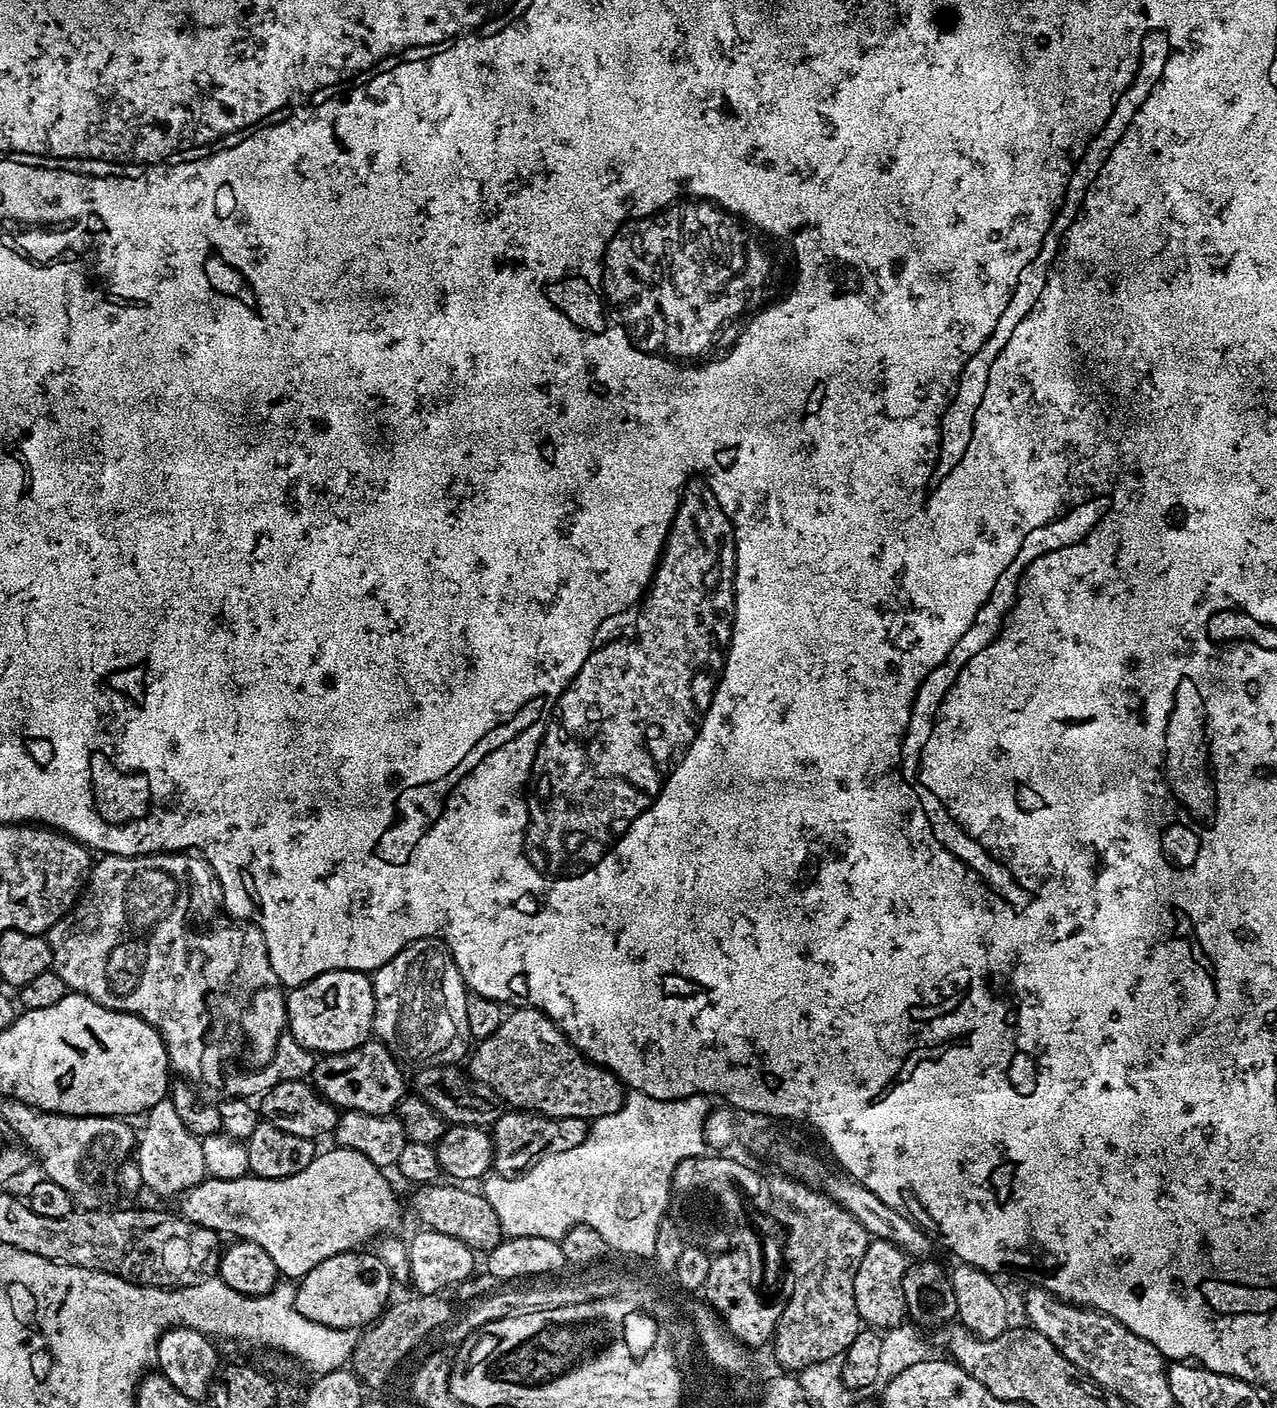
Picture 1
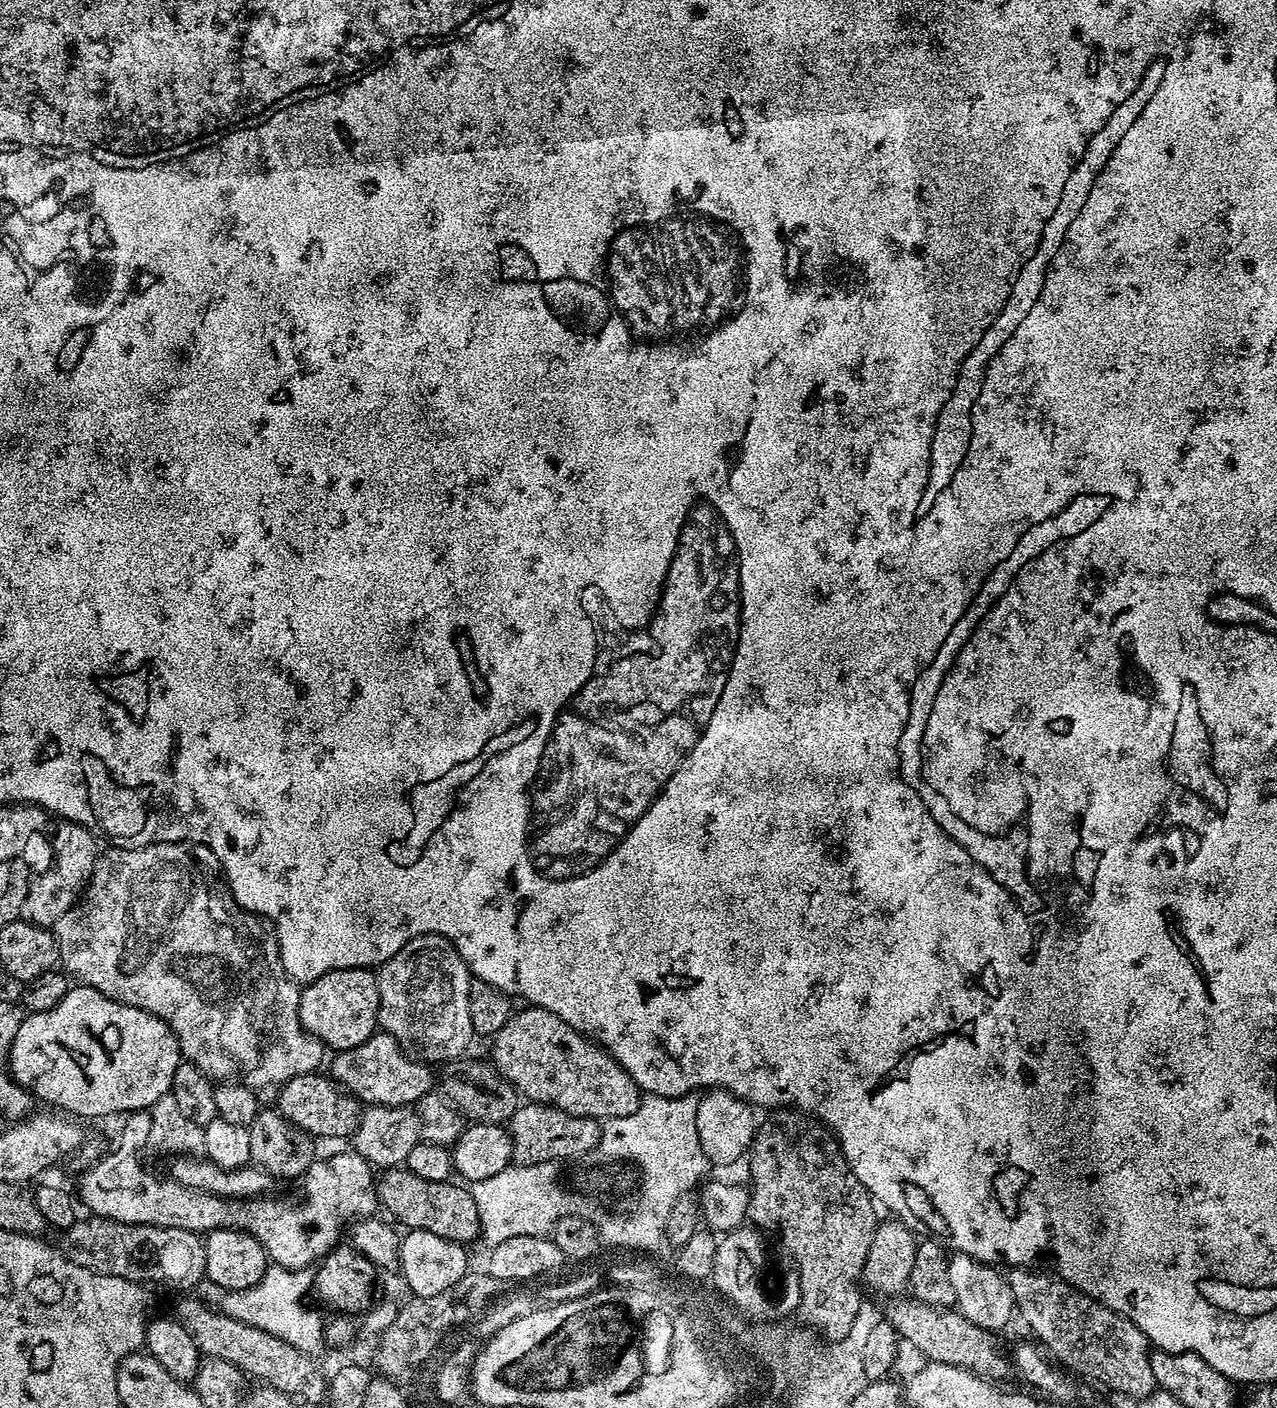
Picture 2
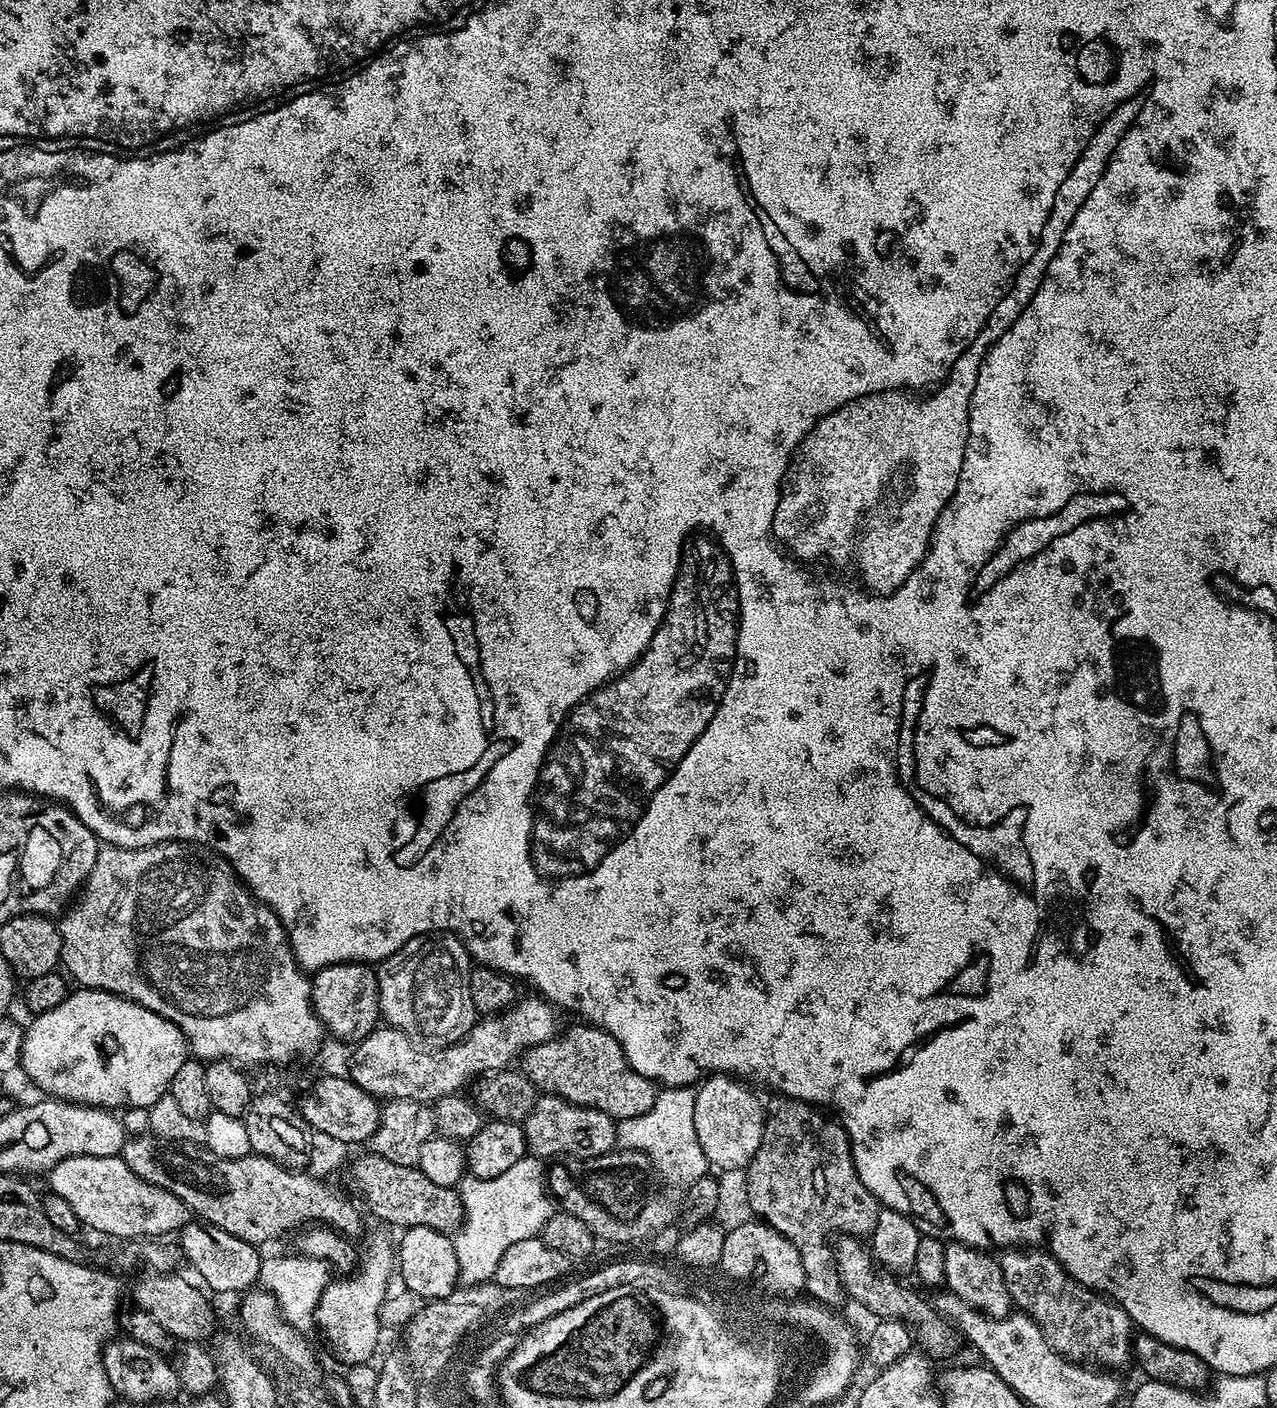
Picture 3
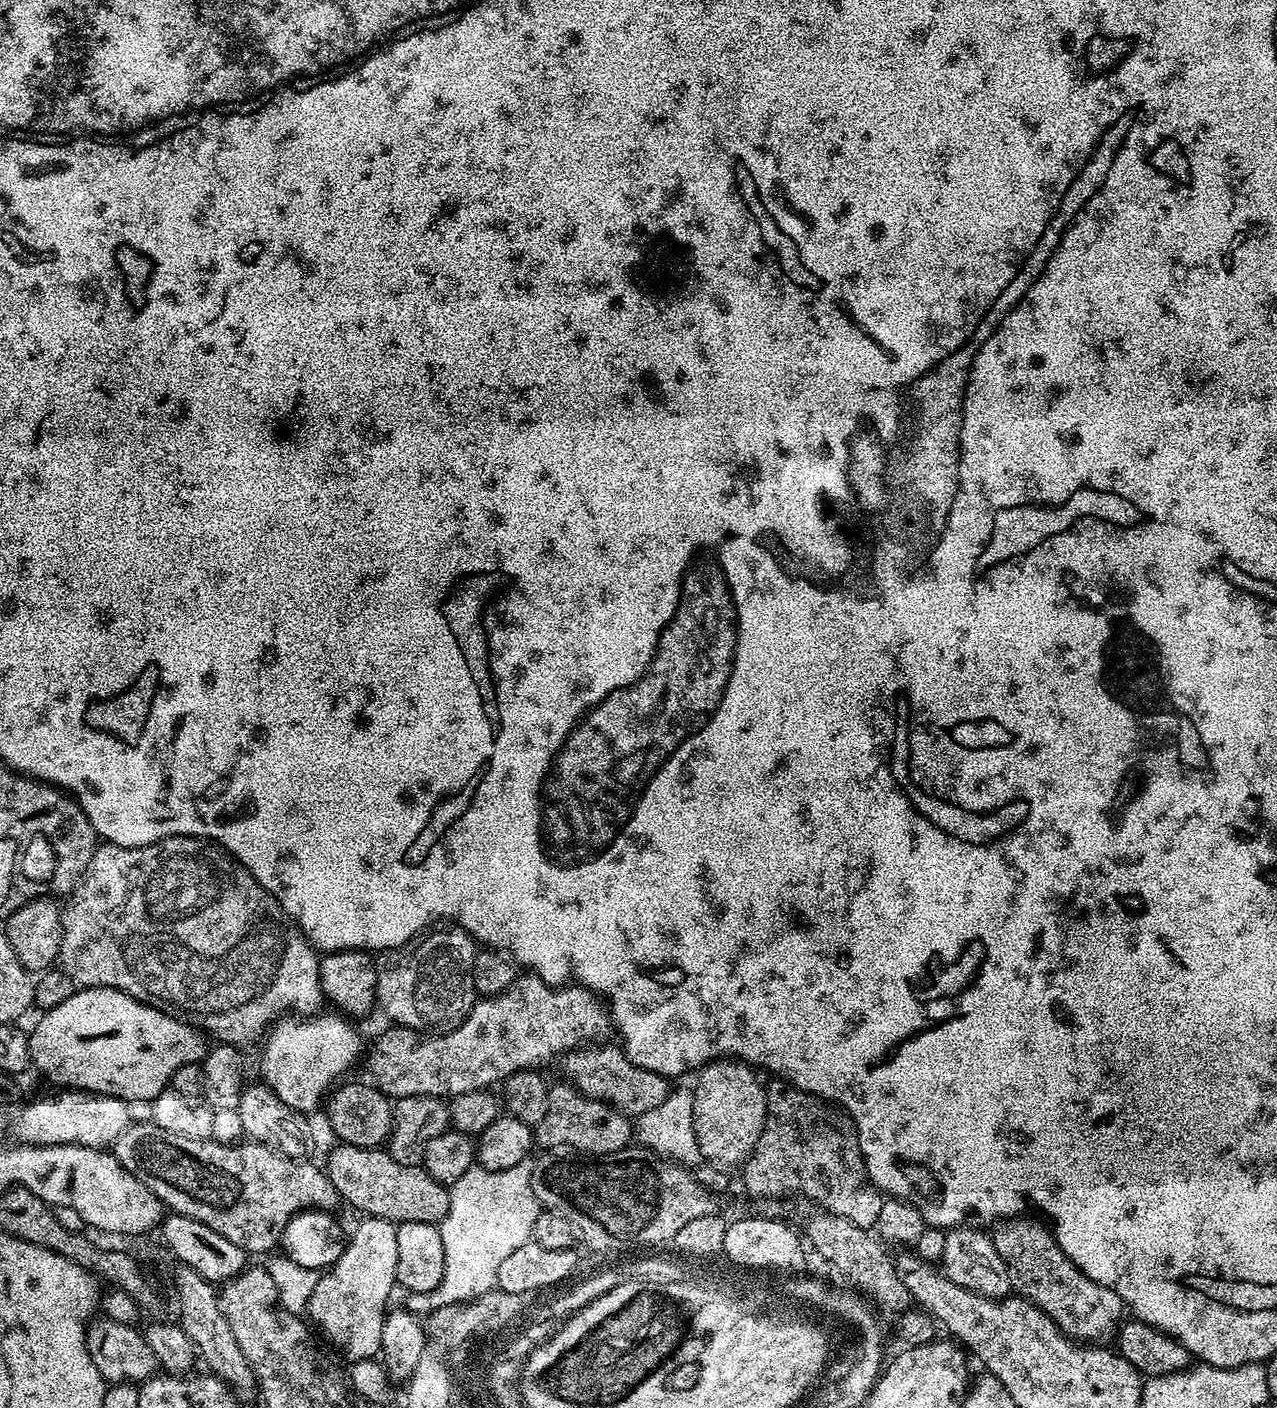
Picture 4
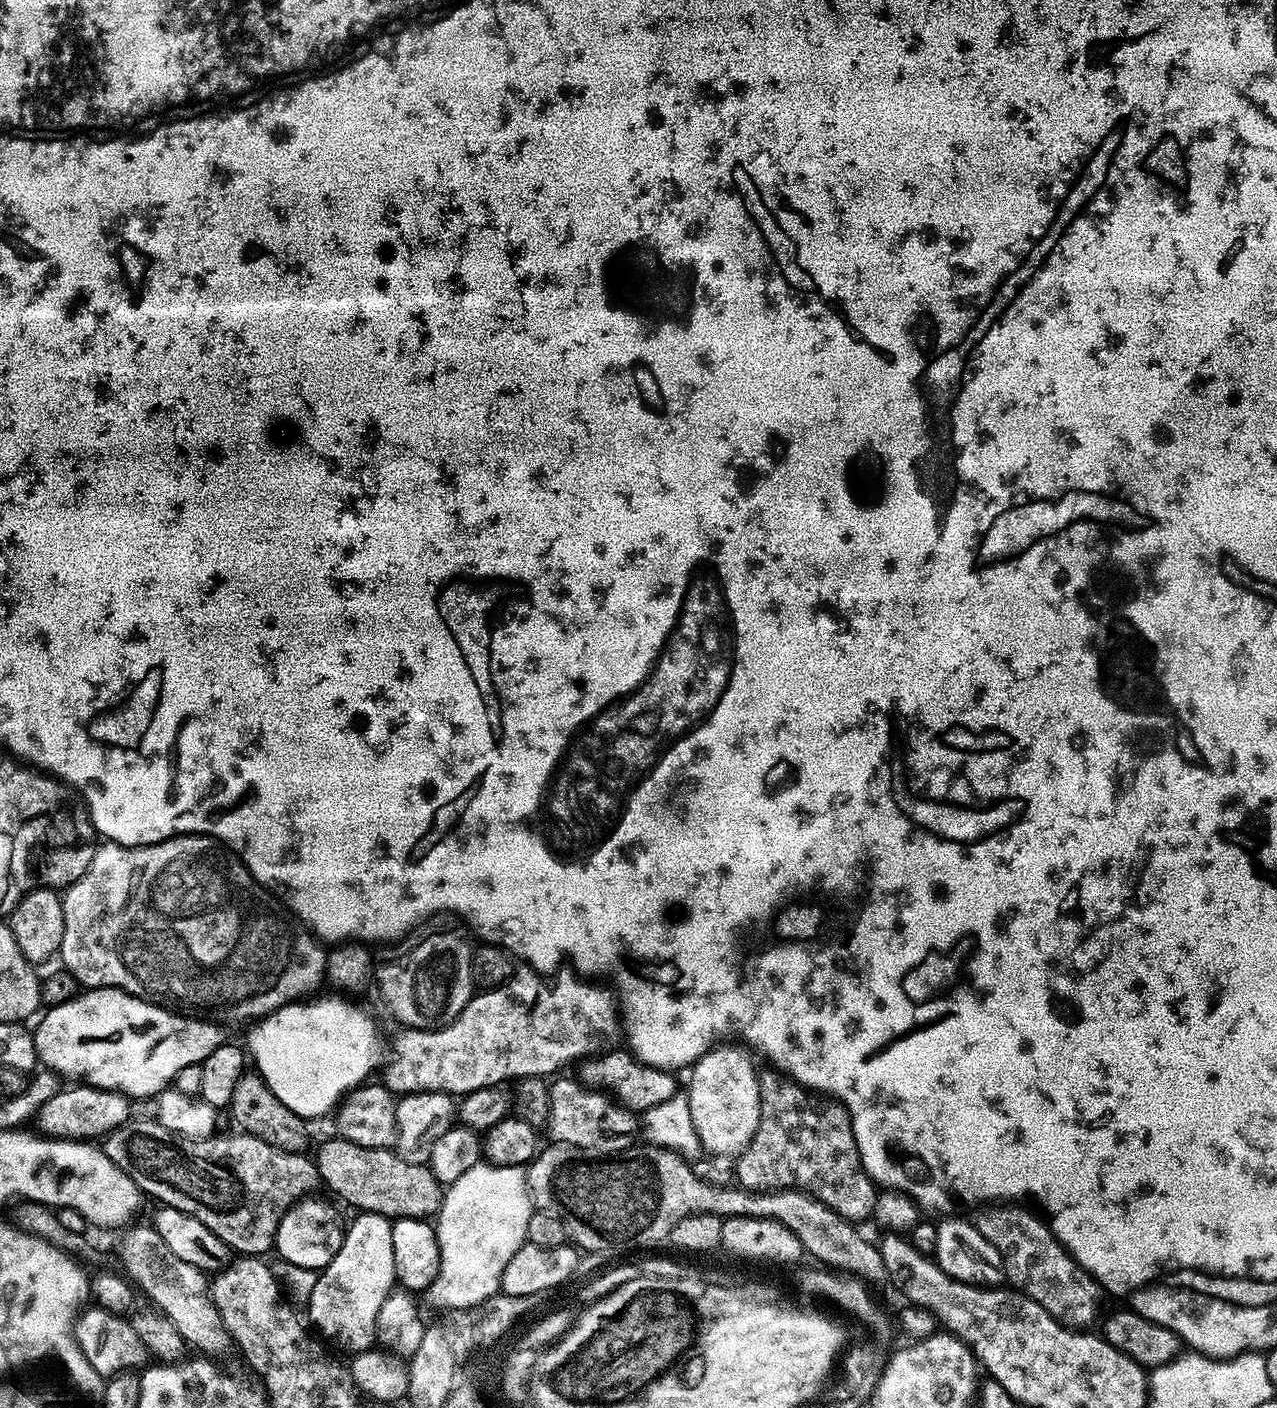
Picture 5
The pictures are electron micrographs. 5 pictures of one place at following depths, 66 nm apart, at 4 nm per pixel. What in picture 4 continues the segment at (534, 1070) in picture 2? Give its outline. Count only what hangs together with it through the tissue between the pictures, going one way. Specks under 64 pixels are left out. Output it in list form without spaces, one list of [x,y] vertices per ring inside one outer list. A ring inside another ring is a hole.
[[[596,1042],[591,1046],[581,1046],[574,1052],[564,1053],[559,1061],[564,1071],[563,1079],[586,1098],[600,1100],[612,1108],[617,1108],[627,1118],[637,1118],[657,1109],[668,1098],[669,1081],[654,1074],[654,1070],[640,1068],[624,1052],[623,1047],[616,1048],[609,1042]]]

